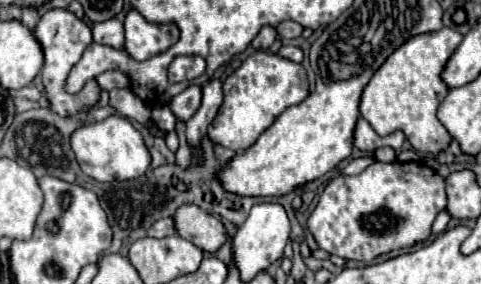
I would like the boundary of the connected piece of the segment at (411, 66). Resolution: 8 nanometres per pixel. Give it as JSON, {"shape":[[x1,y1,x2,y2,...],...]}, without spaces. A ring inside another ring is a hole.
{"shape":[[441,28,437,32,417,34,401,44,373,74,369,84,361,94,361,116,371,124,379,136,387,136,401,130,411,146,421,154,437,154,443,150,451,136,445,126,437,120,437,108,447,96,449,88,441,80,441,70,455,48,461,44,463,36,451,28]]}

